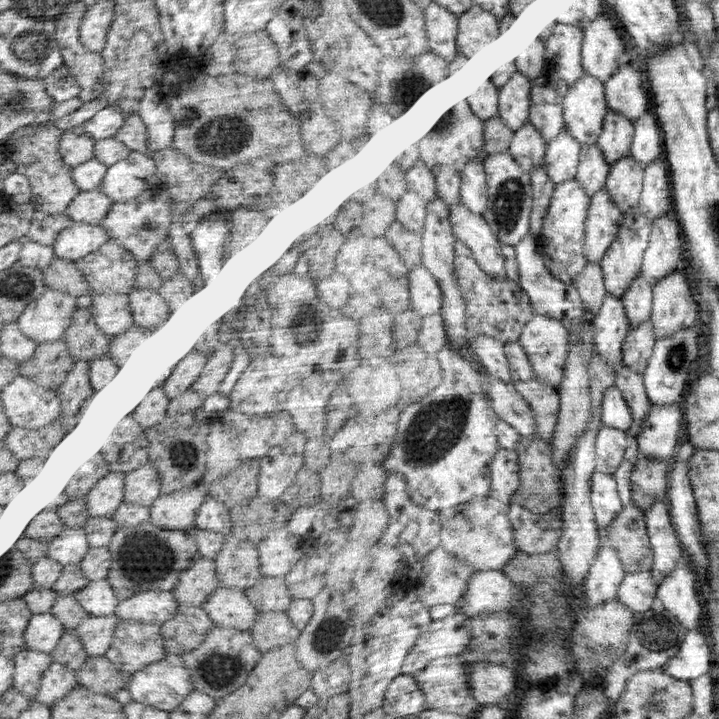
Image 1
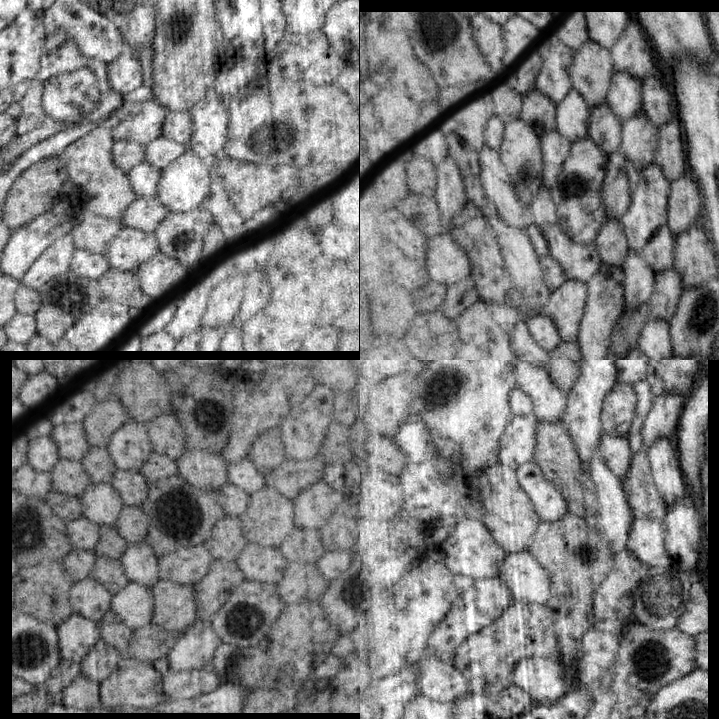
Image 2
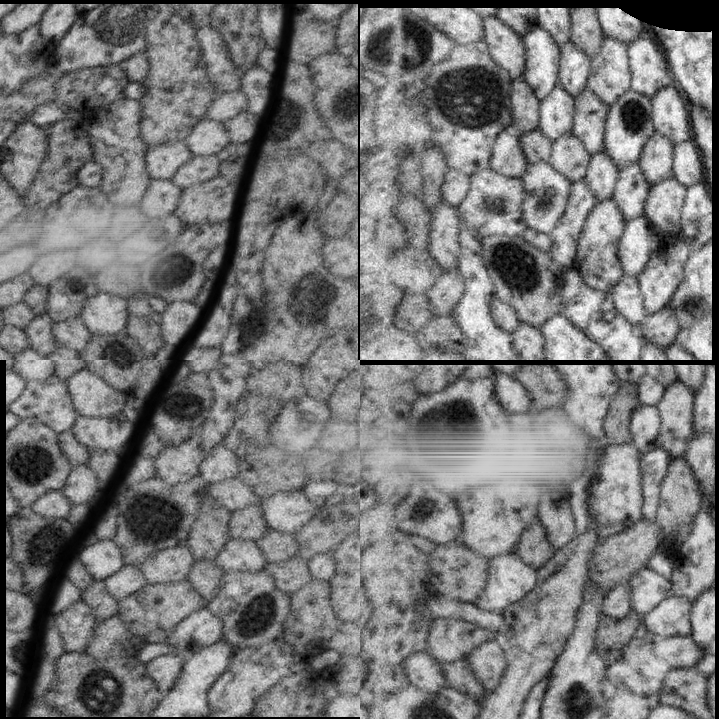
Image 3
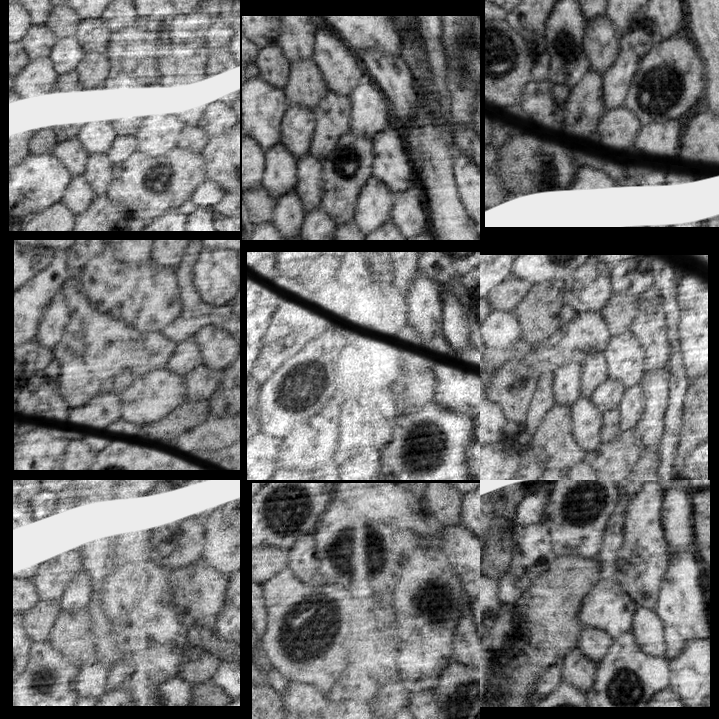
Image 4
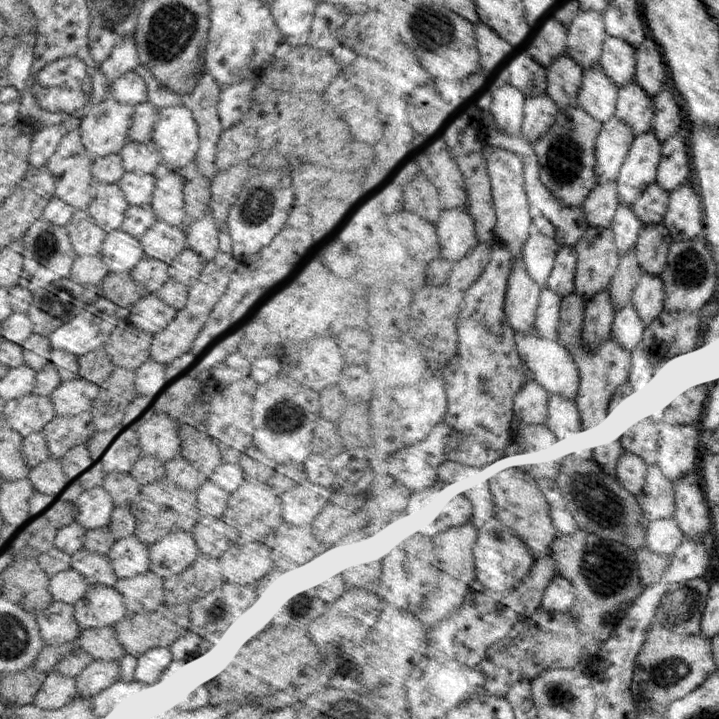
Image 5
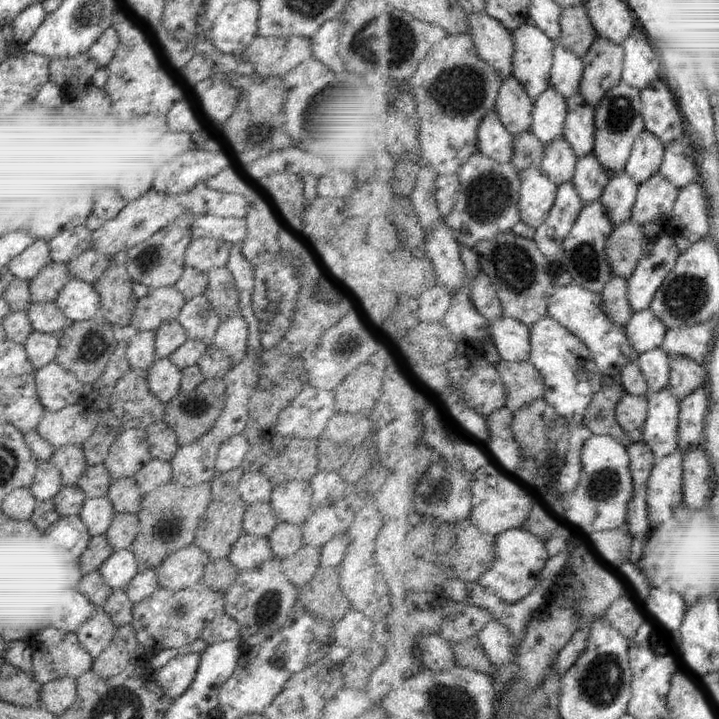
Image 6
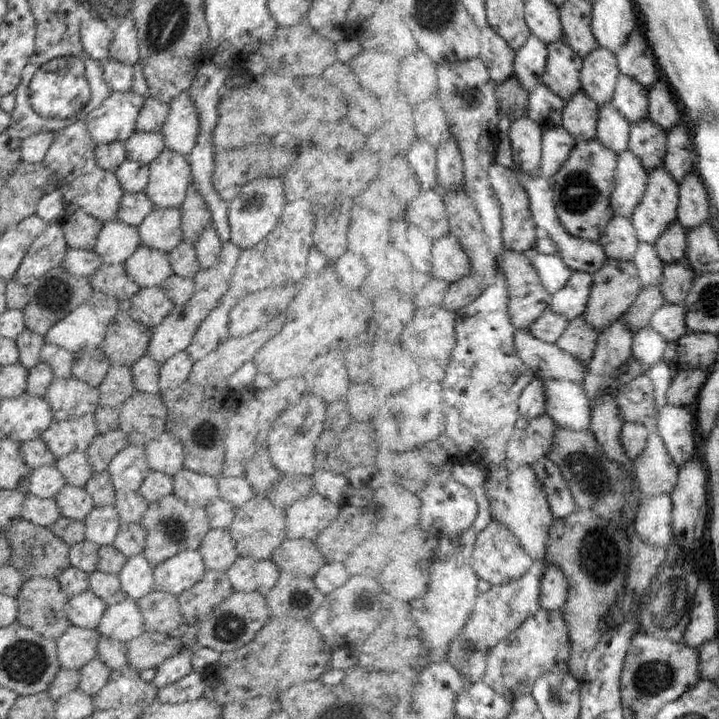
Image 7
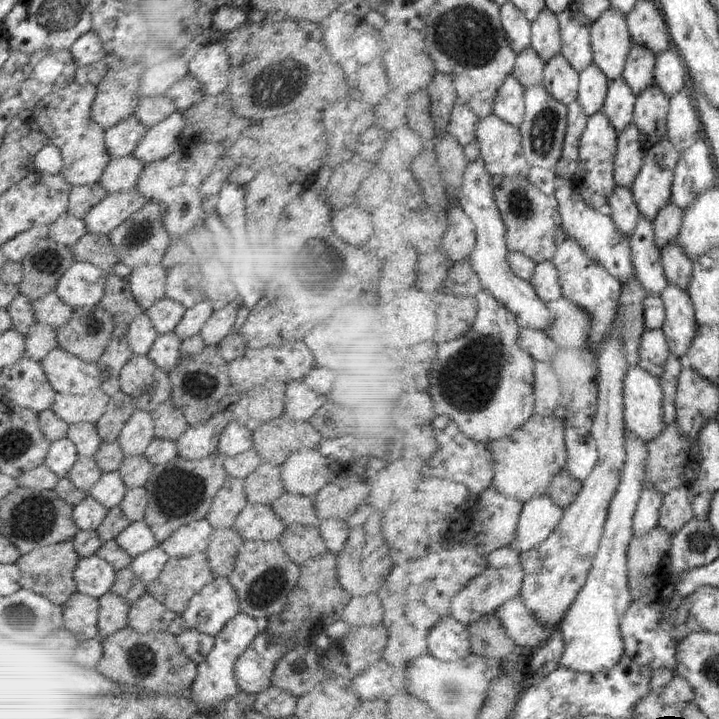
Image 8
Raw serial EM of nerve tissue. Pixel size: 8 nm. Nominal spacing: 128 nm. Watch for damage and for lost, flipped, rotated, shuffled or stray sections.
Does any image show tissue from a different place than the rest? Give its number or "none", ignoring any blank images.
none

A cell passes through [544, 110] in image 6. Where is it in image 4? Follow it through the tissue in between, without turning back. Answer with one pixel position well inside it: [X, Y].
[281, 177]

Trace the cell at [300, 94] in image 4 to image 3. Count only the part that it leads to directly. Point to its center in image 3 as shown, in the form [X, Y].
[589, 33]

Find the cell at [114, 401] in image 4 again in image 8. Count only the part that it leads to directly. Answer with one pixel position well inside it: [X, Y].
[122, 138]

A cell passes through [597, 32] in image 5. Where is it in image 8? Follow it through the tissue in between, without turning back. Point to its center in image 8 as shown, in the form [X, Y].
[613, 42]

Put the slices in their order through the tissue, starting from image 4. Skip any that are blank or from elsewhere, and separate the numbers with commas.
4, 6, 3, 8, 1, 2, 7, 5

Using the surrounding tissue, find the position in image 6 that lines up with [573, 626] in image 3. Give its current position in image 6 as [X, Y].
[591, 599]

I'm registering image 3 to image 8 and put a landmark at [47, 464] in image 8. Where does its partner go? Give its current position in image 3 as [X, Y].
[69, 488]

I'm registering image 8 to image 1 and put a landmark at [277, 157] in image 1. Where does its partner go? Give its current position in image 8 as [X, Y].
[327, 104]

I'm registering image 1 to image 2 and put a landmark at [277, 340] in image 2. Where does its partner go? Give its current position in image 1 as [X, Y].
[272, 389]

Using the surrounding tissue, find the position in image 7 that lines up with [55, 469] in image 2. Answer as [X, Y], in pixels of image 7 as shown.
[58, 495]

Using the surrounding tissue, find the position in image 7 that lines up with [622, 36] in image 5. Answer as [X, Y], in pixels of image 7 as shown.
[631, 64]

